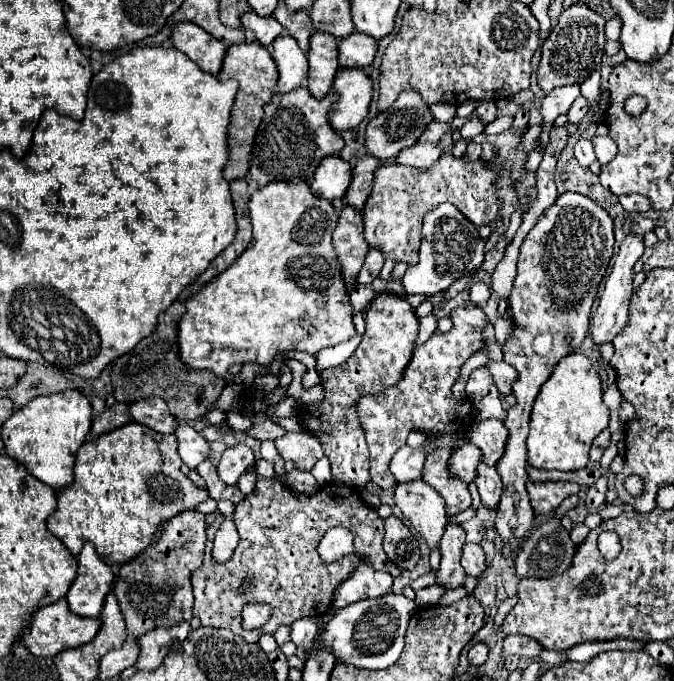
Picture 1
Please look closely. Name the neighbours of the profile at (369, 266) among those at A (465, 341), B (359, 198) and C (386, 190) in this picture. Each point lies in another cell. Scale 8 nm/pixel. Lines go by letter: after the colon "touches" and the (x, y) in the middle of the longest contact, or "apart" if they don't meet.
A: apart
B: apart
C: touches (379, 250)

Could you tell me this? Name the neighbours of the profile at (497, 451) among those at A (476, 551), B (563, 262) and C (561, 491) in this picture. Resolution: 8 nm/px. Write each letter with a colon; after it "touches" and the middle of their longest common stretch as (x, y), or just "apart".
A: apart
B: touches (506, 443)
C: apart

